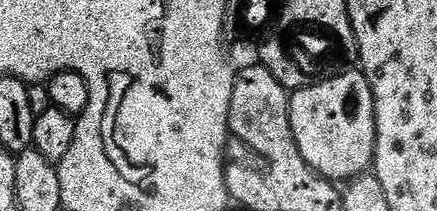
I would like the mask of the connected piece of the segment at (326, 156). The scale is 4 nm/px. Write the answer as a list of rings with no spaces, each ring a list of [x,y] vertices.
[[[360,70],[344,72],[339,74],[339,78],[301,86],[298,89],[298,92],[294,91],[289,98],[289,117],[291,130],[295,134],[295,142],[299,146],[299,154],[303,154],[307,166],[314,168],[326,180],[334,182],[348,182],[368,173],[373,163],[377,127],[375,126],[373,91],[365,73]]]

